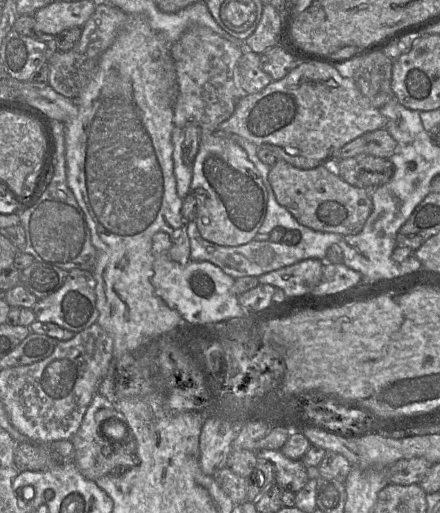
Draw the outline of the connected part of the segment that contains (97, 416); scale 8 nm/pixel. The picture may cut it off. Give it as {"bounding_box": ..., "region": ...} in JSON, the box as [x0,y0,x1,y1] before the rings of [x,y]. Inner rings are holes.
{"bounding_box":[71,392,139,482],"region":[[[97,392],[86,410],[80,428],[71,438],[73,461],[80,473],[94,482],[102,476],[116,474],[118,470],[129,469],[139,463],[135,441],[129,436],[126,426],[124,431],[118,427],[116,418],[123,422],[123,415],[115,410],[105,396]],[[116,422],[117,426],[113,427]]]}

